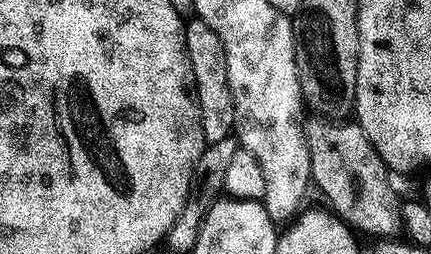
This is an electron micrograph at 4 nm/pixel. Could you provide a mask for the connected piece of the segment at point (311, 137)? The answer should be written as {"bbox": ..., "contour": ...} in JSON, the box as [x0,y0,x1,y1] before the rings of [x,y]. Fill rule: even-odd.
{"bbox":[306,122,404,238],"contour":[[[316,122],[308,124],[306,135],[308,149],[310,150],[310,170],[312,171],[312,184],[328,199],[327,207],[339,216],[349,228],[357,233],[372,236],[371,238],[396,238],[401,235],[404,223],[400,206],[401,197],[396,197],[396,188],[392,185],[393,177],[390,170],[382,162],[378,150],[366,138],[366,134],[355,122]]]}

